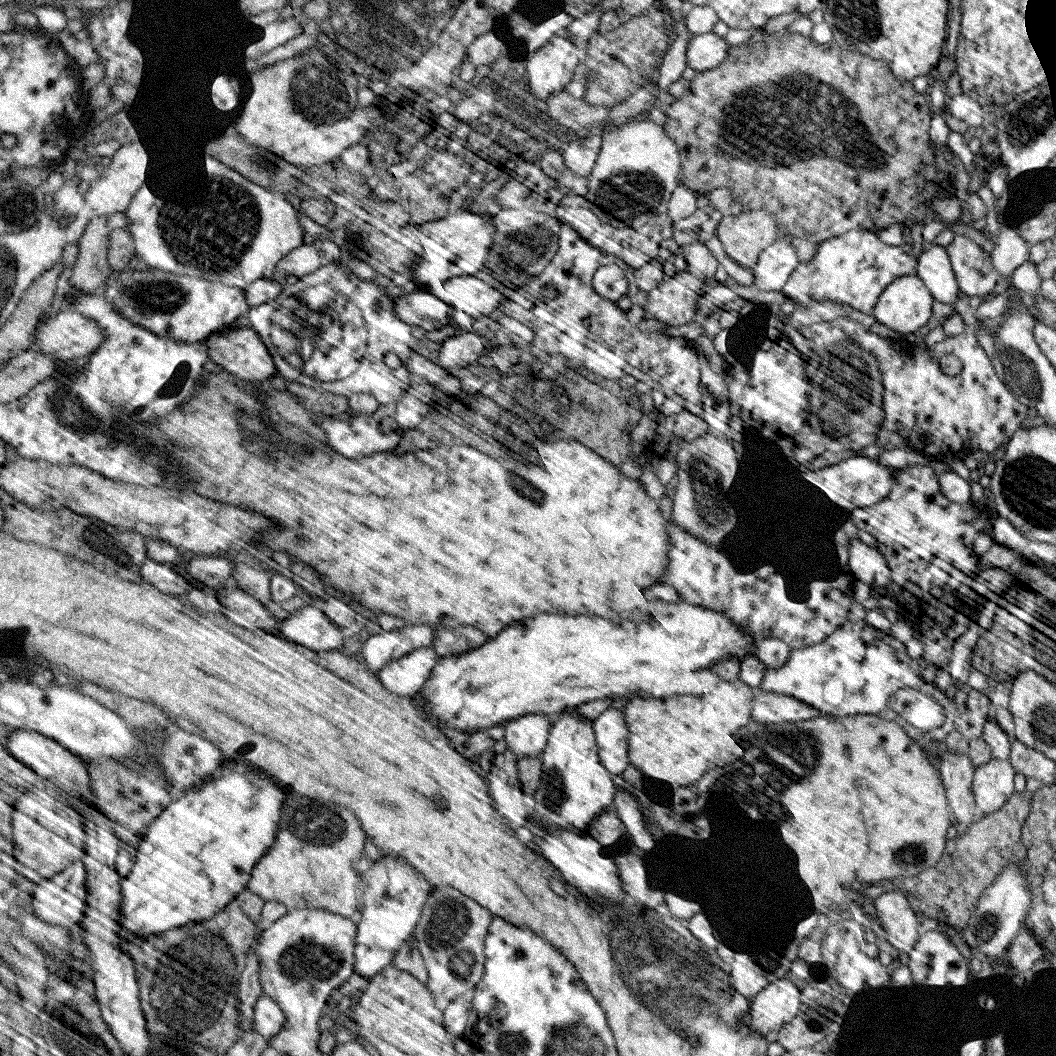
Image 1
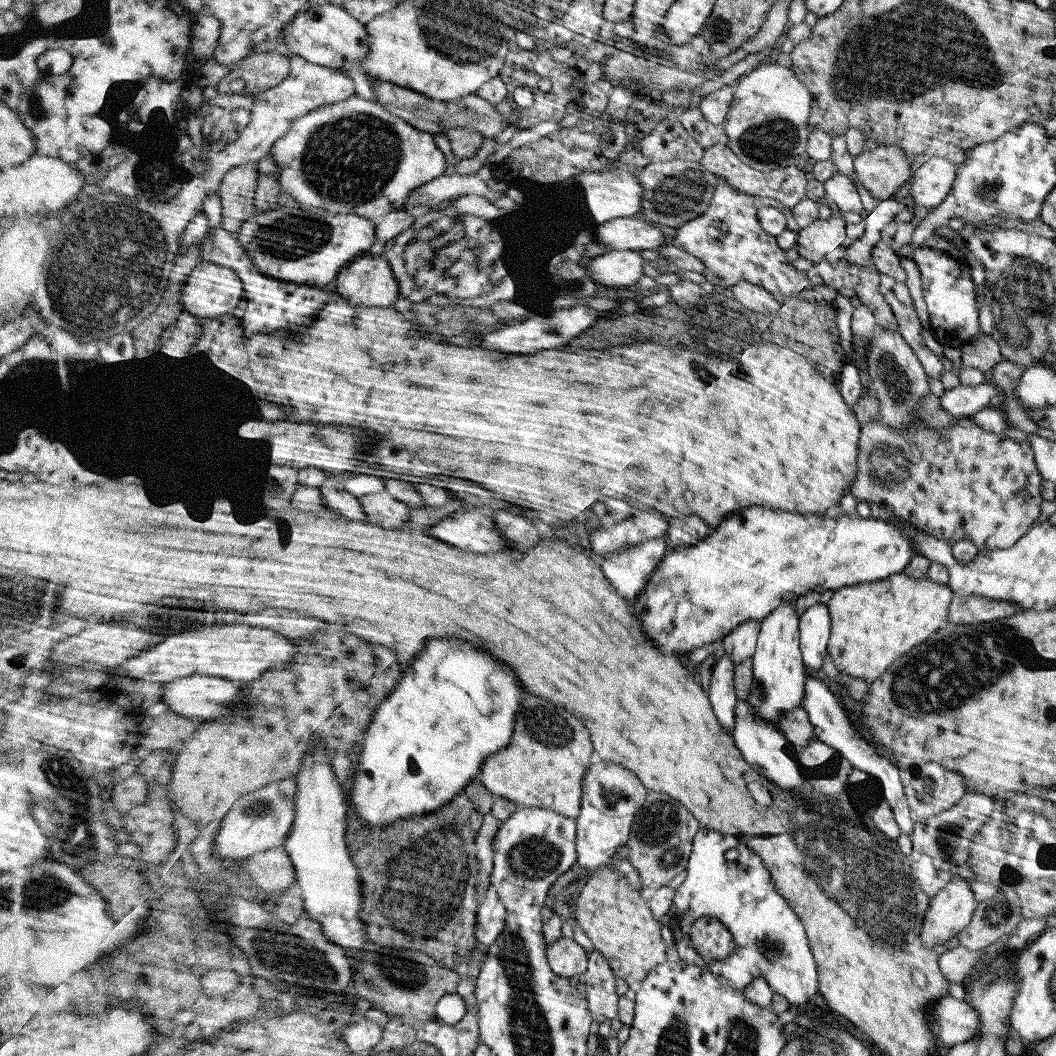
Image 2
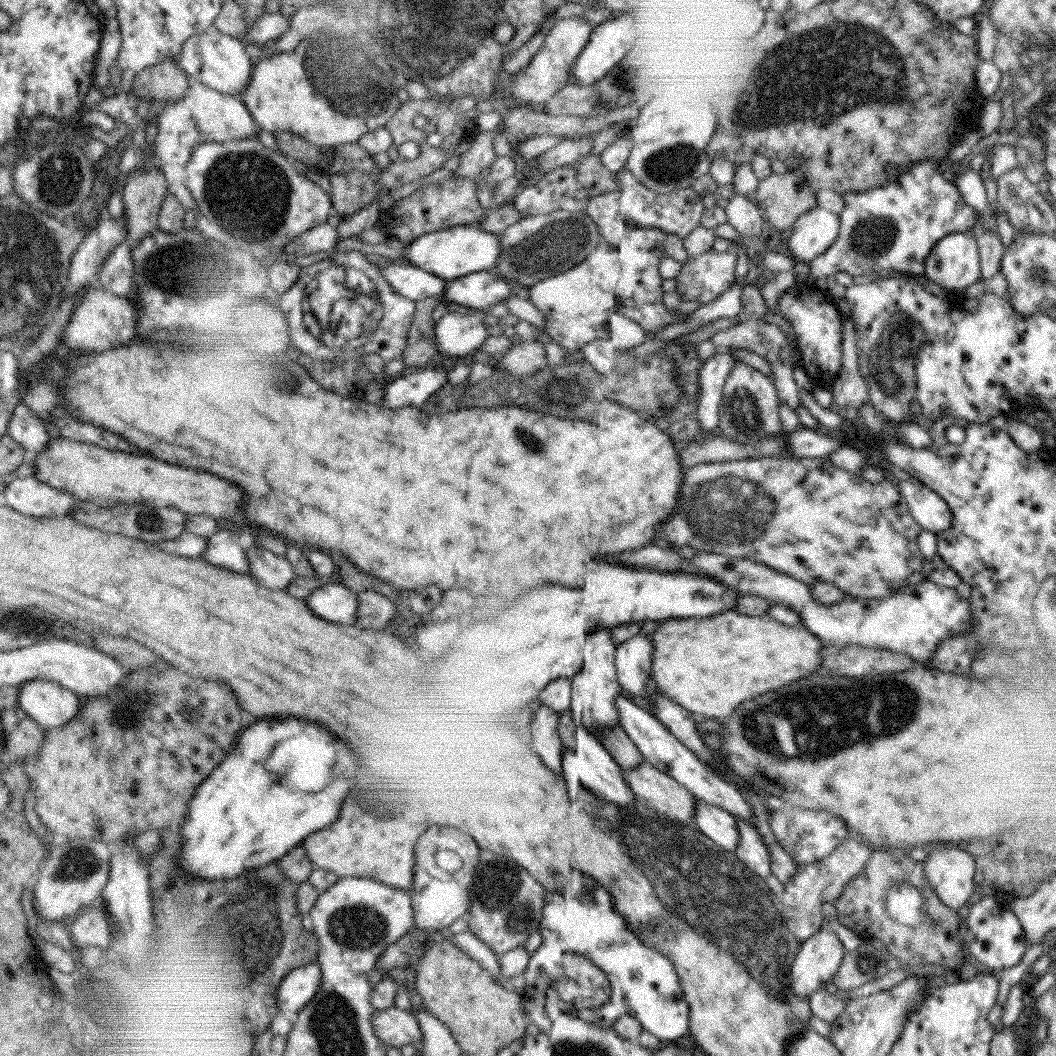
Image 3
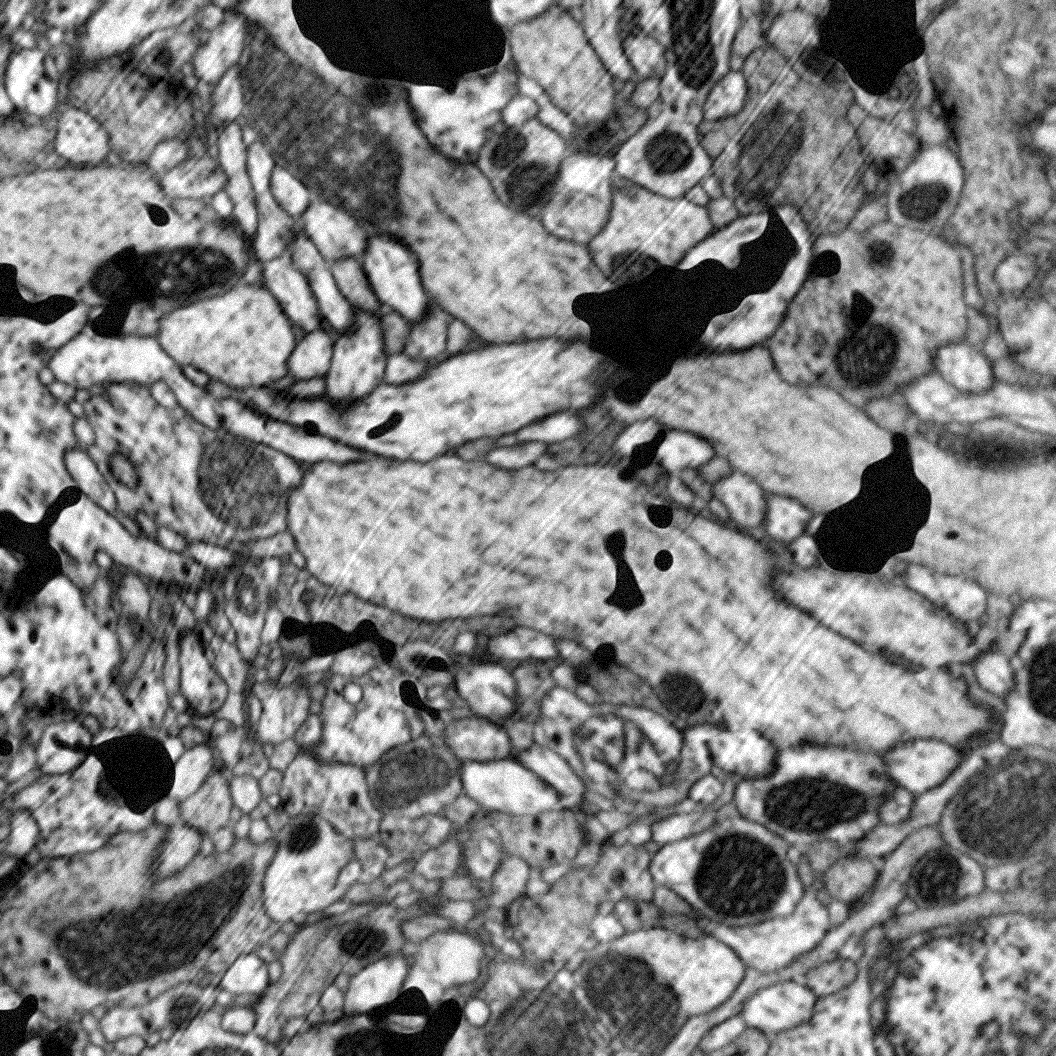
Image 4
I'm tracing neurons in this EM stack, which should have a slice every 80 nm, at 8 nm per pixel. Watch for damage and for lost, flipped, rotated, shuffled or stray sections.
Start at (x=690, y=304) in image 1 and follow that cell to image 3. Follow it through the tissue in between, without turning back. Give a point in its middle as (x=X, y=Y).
(x=705, y=277)

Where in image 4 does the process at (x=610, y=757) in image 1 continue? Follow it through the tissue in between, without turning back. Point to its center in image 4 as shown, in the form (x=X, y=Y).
(x=310, y=358)

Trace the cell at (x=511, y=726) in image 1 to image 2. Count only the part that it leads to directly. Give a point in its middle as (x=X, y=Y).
(x=743, y=645)

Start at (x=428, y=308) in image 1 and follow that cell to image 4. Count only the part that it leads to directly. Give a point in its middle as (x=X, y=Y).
(x=545, y=763)

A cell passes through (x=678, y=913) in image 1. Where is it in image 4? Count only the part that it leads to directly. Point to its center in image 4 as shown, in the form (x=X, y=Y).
(x=292, y=197)

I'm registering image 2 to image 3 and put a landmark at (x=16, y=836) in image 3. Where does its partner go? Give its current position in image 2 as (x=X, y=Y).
(x=152, y=825)

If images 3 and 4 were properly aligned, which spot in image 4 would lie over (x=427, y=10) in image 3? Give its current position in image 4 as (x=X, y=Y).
(x=550, y=1051)

